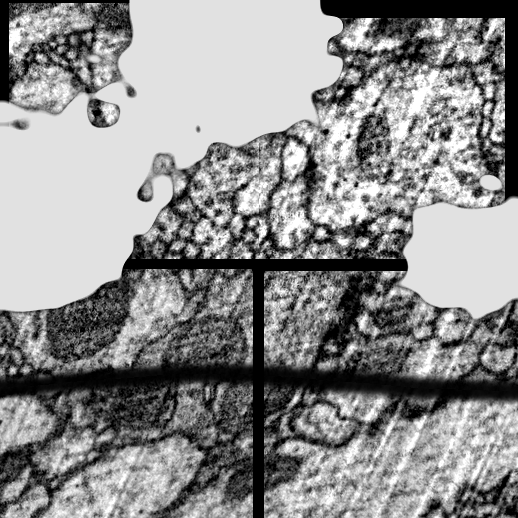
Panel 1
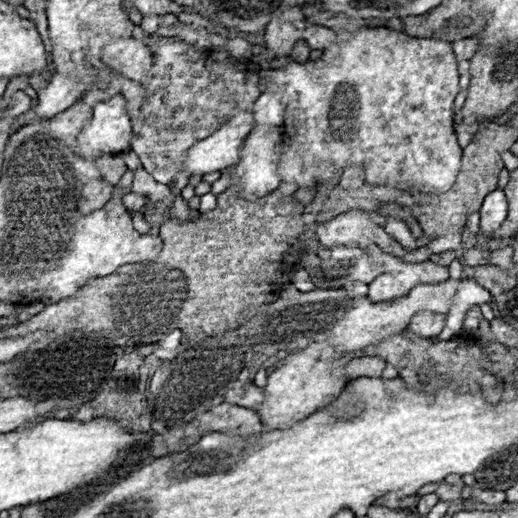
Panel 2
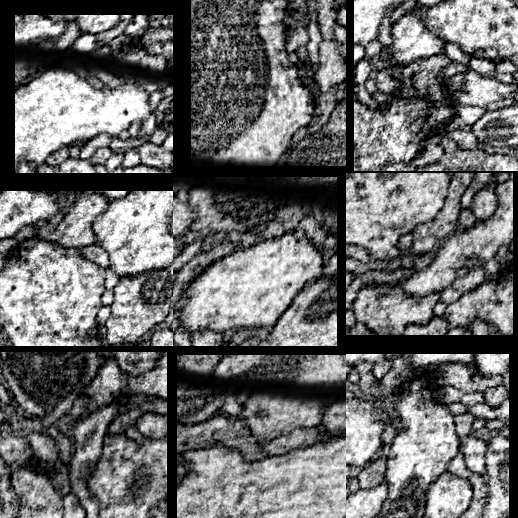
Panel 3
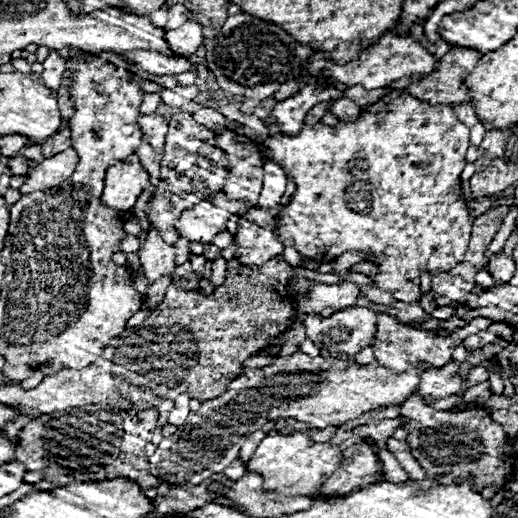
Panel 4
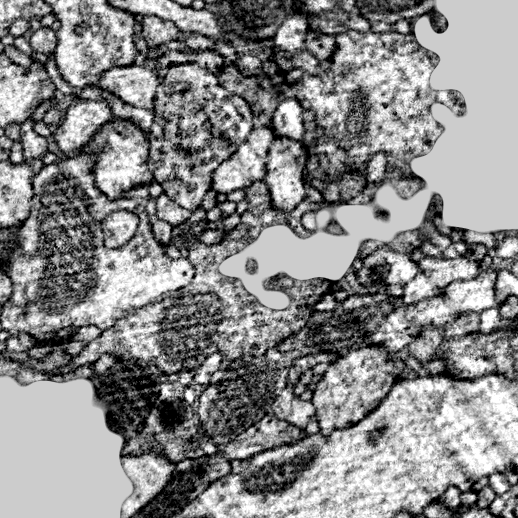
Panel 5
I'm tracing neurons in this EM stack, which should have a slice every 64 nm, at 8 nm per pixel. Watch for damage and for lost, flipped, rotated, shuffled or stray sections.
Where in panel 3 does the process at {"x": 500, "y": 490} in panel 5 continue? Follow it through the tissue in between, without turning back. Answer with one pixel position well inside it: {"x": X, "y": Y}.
{"x": 152, "y": 155}

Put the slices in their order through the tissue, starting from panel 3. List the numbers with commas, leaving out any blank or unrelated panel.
3, 4, 1, 2, 5

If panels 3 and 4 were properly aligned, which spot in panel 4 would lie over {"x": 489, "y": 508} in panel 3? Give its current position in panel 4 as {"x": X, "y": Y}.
{"x": 171, "y": 191}

